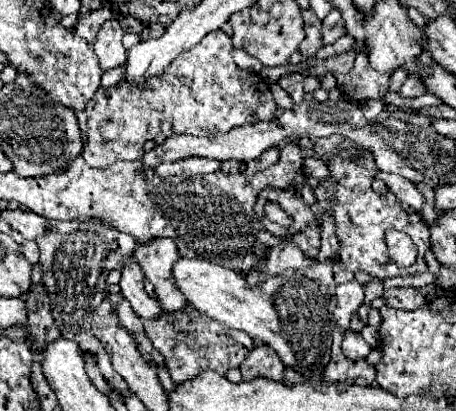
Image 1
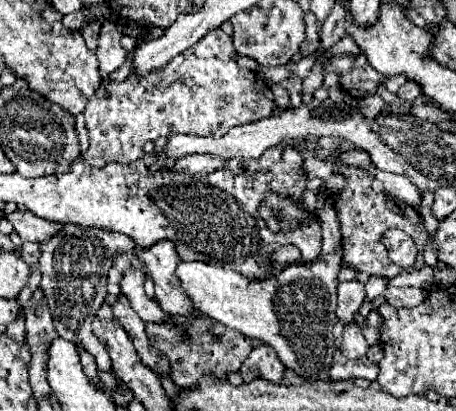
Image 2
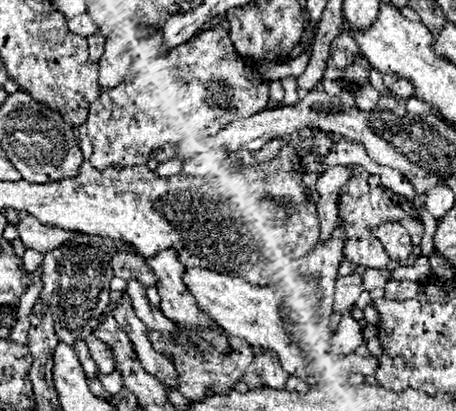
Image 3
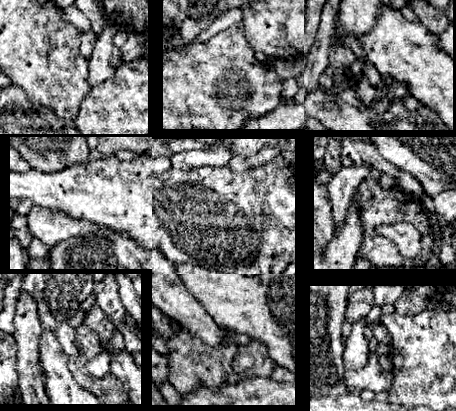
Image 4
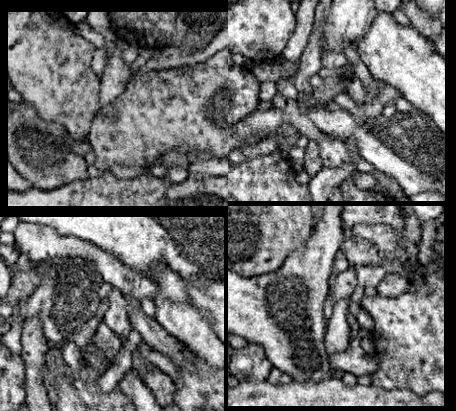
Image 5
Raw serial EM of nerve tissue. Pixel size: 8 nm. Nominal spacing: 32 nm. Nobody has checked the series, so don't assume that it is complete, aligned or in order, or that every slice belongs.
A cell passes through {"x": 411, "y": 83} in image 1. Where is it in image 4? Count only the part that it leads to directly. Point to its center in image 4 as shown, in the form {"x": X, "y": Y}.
{"x": 398, "y": 89}

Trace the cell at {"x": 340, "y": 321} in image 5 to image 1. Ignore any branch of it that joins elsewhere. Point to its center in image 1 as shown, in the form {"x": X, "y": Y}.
{"x": 355, "y": 348}

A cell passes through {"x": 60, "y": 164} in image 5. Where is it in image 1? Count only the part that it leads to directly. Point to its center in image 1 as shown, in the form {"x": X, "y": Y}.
{"x": 42, "y": 138}

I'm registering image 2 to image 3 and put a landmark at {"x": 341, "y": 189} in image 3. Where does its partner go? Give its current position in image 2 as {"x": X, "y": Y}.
{"x": 344, "y": 194}

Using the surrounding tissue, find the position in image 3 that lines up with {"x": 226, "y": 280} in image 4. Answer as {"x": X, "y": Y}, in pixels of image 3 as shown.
{"x": 238, "y": 292}

